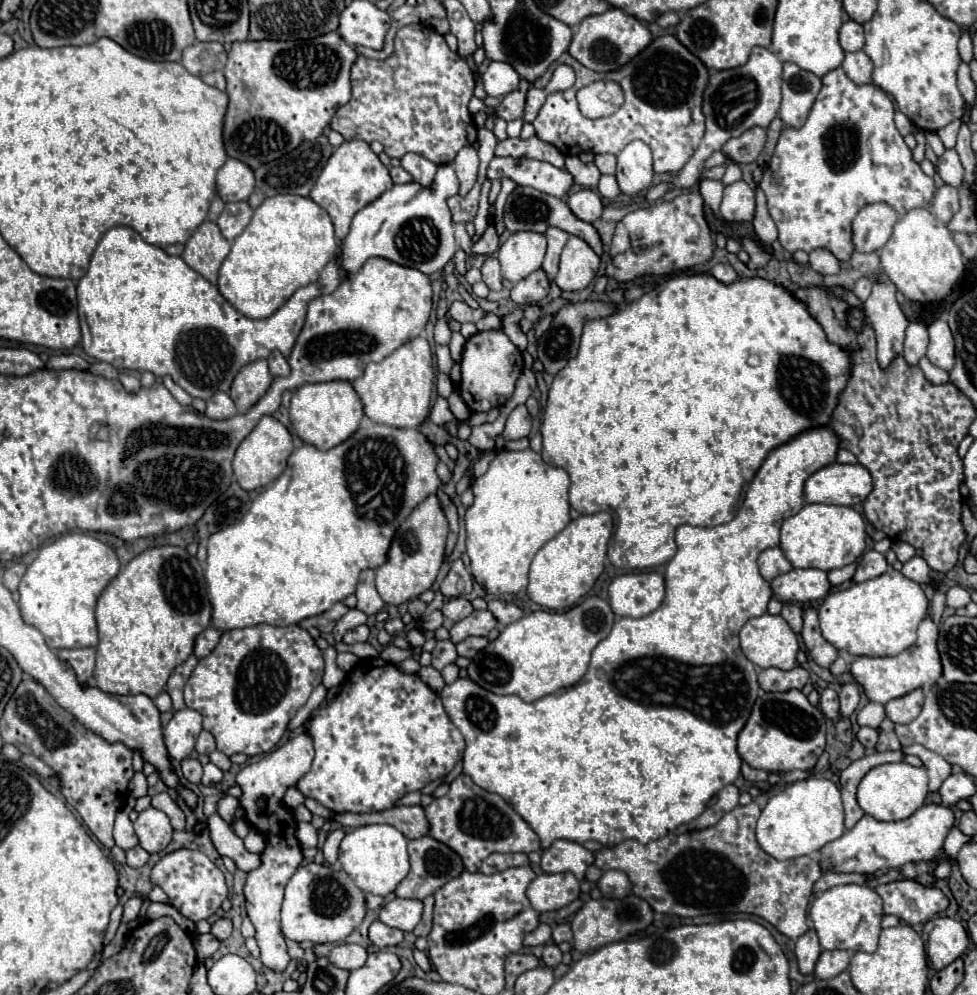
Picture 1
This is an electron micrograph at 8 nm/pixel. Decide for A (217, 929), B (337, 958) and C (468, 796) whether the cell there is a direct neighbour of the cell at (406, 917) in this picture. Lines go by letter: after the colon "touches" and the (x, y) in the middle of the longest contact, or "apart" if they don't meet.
A: apart
B: apart
C: apart

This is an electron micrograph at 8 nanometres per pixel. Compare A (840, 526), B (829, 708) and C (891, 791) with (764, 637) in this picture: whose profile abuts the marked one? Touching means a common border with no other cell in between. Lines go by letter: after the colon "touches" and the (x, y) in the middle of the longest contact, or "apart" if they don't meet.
A: apart
B: apart
C: apart

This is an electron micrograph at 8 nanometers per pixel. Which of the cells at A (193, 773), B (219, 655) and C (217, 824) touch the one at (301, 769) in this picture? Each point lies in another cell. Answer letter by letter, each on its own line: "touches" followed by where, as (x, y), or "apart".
A: apart
B: touches (264, 754)
C: touches (258, 866)

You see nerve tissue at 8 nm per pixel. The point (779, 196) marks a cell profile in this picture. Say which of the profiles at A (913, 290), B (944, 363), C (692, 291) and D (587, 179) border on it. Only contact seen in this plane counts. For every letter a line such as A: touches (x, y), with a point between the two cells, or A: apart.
A: touches (907, 212)
B: apart
C: apart
D: apart

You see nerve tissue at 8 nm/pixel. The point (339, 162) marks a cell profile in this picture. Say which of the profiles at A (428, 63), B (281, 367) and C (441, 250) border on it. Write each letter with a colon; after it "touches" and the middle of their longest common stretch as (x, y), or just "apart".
A: touches (358, 139)
B: apart
C: touches (362, 208)

